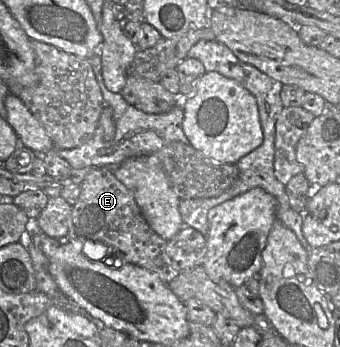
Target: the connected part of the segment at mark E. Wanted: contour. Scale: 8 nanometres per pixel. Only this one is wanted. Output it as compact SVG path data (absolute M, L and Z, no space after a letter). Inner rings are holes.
M108 167L91 168L84 178L80 185L78 201L72 206L70 229L65 240L82 241L82 252L84 244L89 240L103 243L120 254L126 262L139 265L158 274L166 284L169 284L180 273L167 254L167 241L152 230L138 207L132 192L115 177L113 170Z

